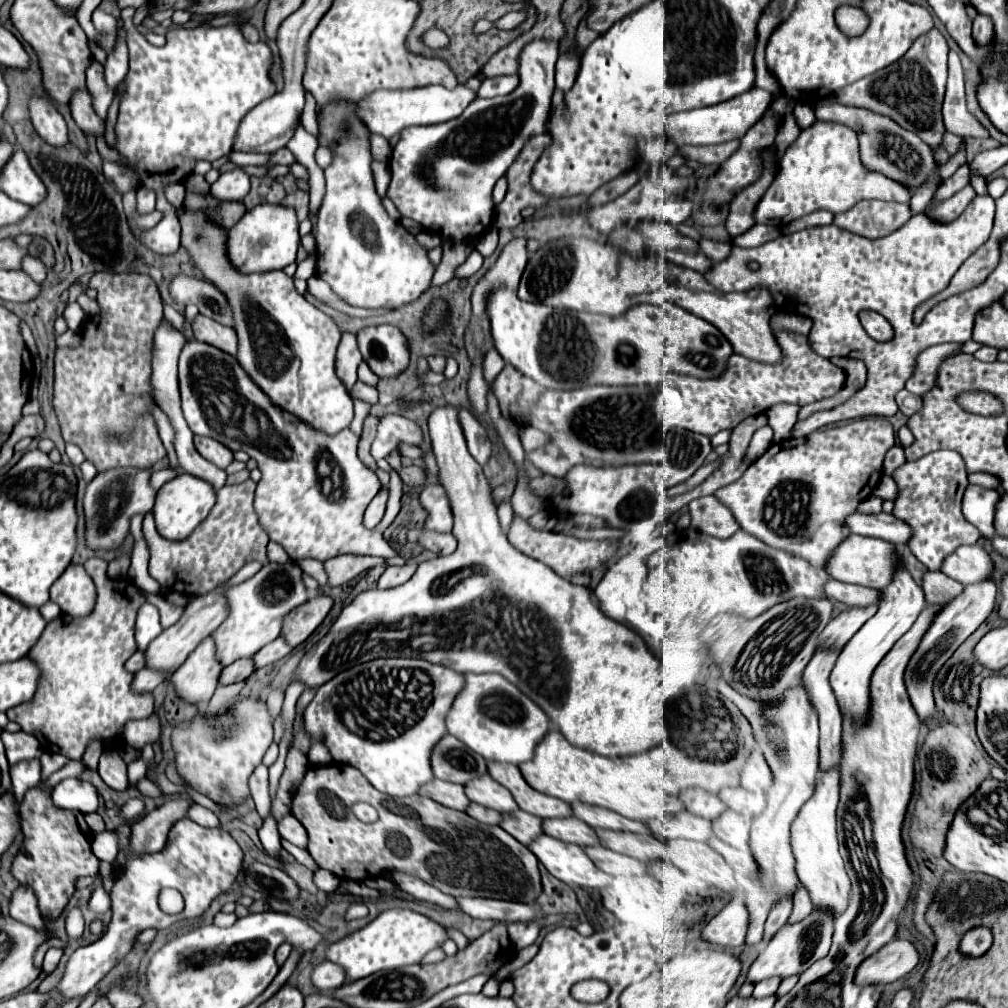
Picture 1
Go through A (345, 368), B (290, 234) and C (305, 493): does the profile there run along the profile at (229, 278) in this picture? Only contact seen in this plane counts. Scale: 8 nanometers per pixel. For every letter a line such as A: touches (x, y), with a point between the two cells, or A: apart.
A: touches (335, 369)
B: touches (238, 268)
C: touches (284, 408)

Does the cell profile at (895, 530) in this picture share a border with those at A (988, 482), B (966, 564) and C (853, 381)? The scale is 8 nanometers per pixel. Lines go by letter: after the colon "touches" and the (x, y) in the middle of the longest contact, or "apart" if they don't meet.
A: apart
B: apart
C: apart

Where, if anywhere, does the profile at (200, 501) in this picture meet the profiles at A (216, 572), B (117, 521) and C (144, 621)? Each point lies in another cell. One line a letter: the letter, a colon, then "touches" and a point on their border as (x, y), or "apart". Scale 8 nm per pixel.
A: touches (190, 533)
B: touches (153, 502)
C: apart

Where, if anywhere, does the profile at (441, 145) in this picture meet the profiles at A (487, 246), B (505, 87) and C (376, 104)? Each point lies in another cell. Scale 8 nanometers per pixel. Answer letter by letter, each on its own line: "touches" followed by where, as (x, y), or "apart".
A: touches (484, 232)
B: touches (502, 95)
C: touches (441, 122)

